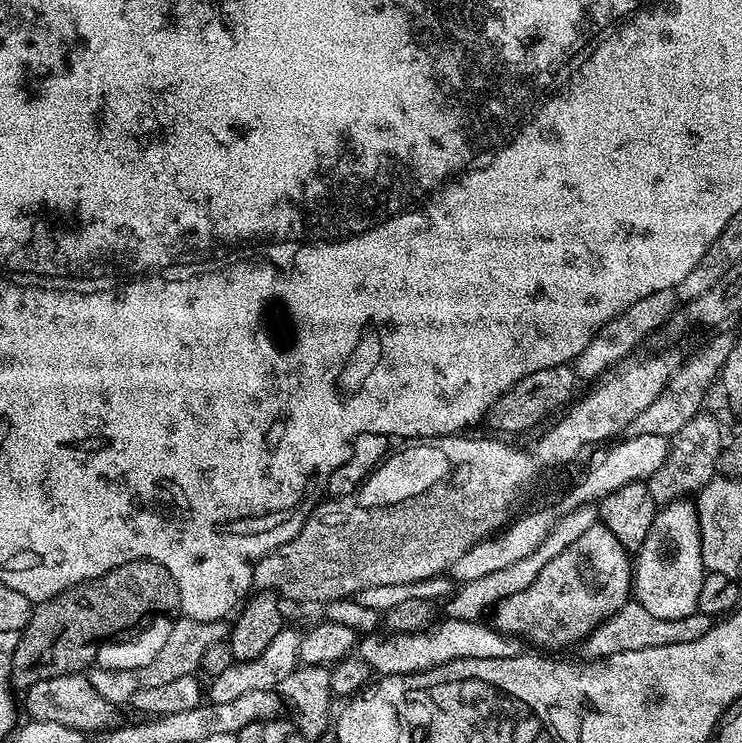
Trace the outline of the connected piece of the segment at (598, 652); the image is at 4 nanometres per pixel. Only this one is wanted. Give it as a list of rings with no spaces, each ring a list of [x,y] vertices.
[[[632,598],[610,618],[601,622],[585,640],[581,640],[578,651],[584,655],[581,657],[585,661],[601,660],[610,654],[622,654],[622,650],[646,650],[646,646],[674,646],[678,642],[694,642],[702,638],[702,634],[706,634],[709,627],[710,618],[699,610],[686,618],[667,620],[650,614],[646,606],[642,606],[639,600]]]

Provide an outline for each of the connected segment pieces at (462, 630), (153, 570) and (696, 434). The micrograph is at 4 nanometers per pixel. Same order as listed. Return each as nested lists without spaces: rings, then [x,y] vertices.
[[[444,618],[441,624],[433,623],[419,632],[398,632],[387,634],[379,640],[379,635],[368,634],[359,641],[358,655],[367,662],[369,669],[380,676],[408,676],[412,672],[425,672],[437,668],[450,660],[466,658],[514,658],[525,655],[526,644],[519,636],[509,636],[507,632],[499,632],[491,623],[479,620],[454,620]]]
[[[153,560],[126,562],[98,578],[75,584],[73,588],[59,592],[54,598],[41,600],[33,607],[30,622],[24,627],[23,632],[19,633],[20,641],[12,655],[11,687],[16,690],[27,690],[39,680],[83,673],[95,665],[96,651],[100,644],[139,629],[149,618],[175,613],[179,607],[178,586],[170,570],[166,570],[166,566]]]
[[[702,410],[669,437],[666,460],[646,481],[647,492],[658,506],[699,493],[717,475],[720,454],[724,445],[722,428],[717,418]]]

